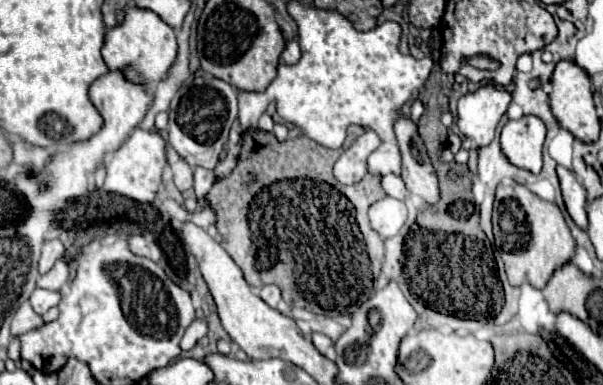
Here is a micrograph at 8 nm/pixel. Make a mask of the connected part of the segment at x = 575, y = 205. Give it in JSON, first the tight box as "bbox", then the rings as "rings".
{"bbox":[557,166,587,230],"rings":[[[557,166],[557,176],[561,182],[561,190],[563,190],[563,202],[565,208],[569,212],[569,216],[573,218],[573,222],[585,230],[587,228],[587,214],[585,214],[585,188],[583,184],[575,178],[575,174],[563,166]]]}

